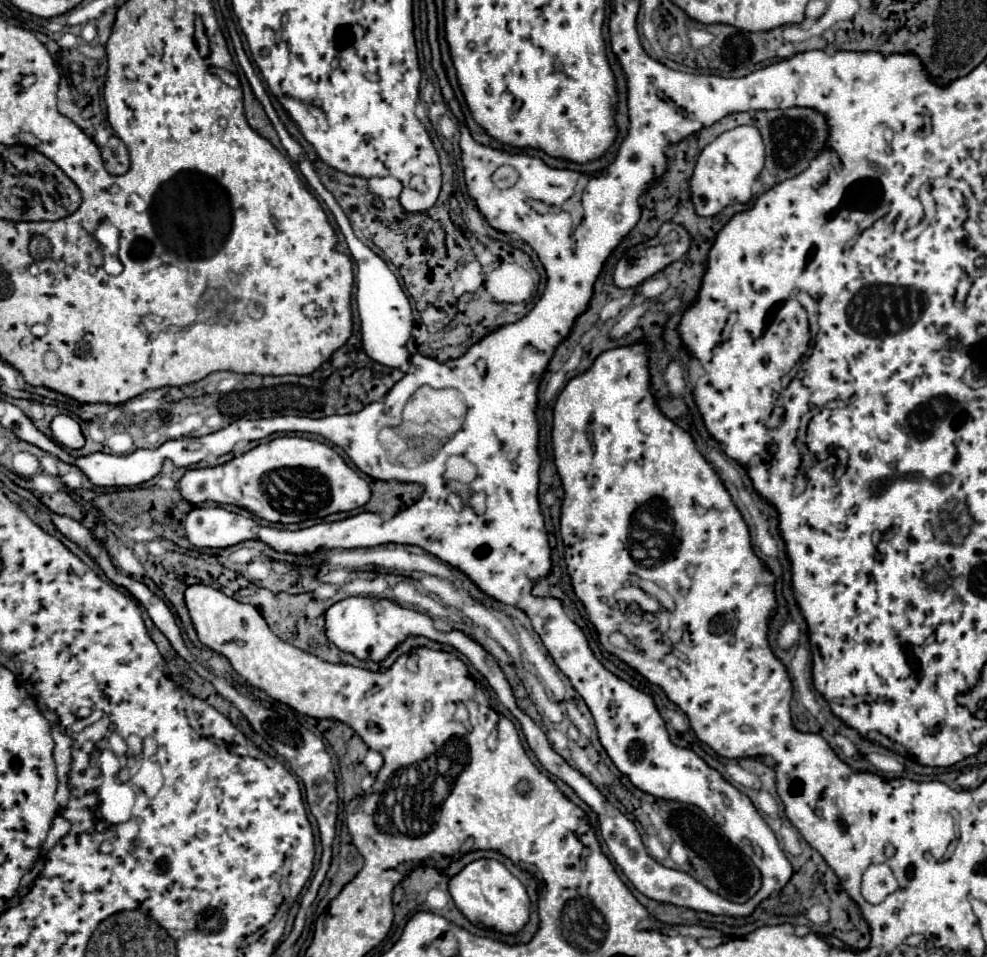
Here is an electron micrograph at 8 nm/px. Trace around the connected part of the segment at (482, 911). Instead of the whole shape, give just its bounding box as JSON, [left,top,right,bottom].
[448,858,530,934]

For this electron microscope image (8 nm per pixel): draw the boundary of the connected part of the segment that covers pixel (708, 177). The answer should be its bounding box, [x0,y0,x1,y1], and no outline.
[690,126,764,216]

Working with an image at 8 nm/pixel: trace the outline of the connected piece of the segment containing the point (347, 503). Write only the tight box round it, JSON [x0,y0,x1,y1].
[178,436,370,524]

